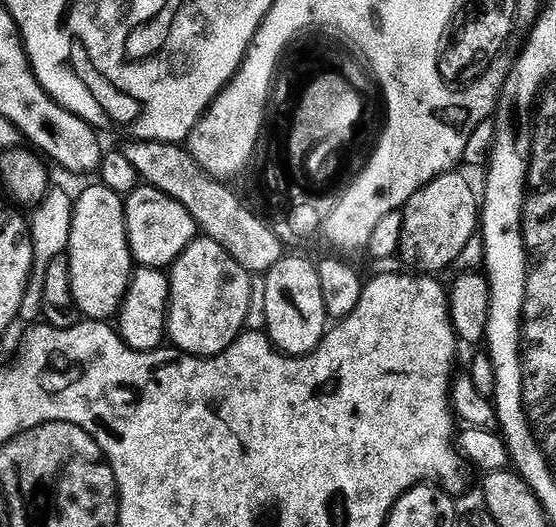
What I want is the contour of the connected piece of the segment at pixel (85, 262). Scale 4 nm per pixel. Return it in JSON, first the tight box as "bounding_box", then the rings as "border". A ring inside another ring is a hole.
{"bounding_box":[67,182,135,321],"border":[[[100,182],[76,193],[67,255],[71,266],[71,290],[78,313],[91,320],[108,321],[120,309],[135,264],[133,252],[129,249],[125,201],[121,194]]]}

